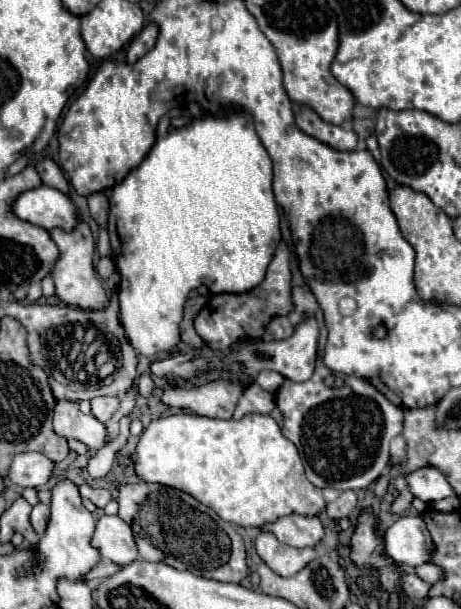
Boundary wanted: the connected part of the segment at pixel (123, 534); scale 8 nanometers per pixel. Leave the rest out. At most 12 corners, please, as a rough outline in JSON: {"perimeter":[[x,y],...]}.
{"perimeter":[[119,516],[97,520],[91,544],[103,560],[137,558],[131,526]]}

